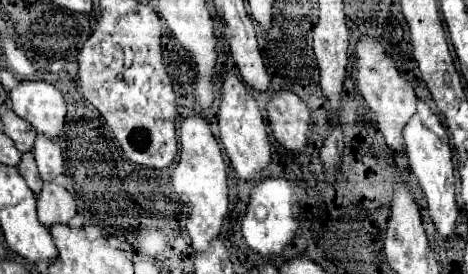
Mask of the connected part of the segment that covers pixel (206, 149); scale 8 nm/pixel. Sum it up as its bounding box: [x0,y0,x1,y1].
[172,112,228,252]

